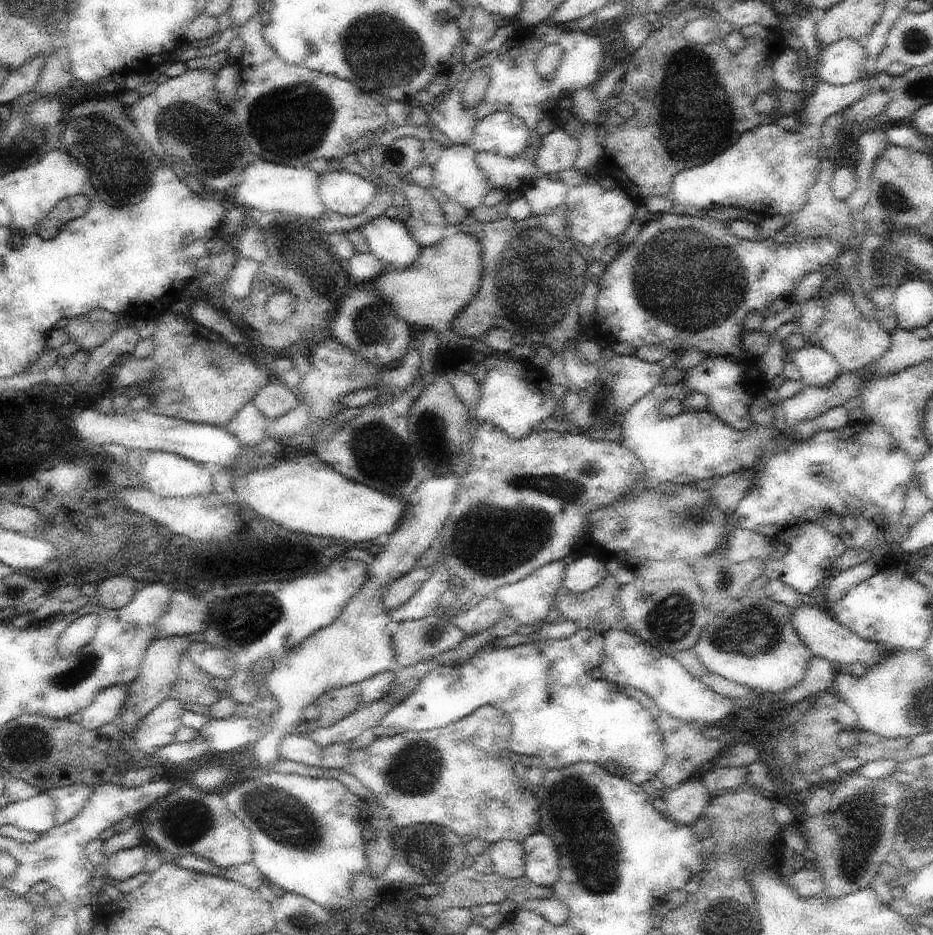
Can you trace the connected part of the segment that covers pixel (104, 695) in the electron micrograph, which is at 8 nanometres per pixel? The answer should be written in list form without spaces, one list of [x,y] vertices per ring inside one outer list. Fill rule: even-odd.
[[[130,684],[108,686],[94,698],[94,702],[81,713],[80,725],[86,729],[98,729],[108,724],[119,723],[124,702],[128,698]]]

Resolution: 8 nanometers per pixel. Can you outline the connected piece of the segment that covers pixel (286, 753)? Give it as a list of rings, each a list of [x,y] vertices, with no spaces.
[[[295,732],[286,736],[280,746],[282,759],[303,763],[309,766],[322,767],[323,749],[312,740],[310,734],[302,736],[302,733]]]

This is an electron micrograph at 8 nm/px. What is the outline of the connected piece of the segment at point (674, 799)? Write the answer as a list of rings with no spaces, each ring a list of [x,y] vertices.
[[[686,779],[679,785],[664,792],[666,804],[663,814],[682,826],[693,827],[696,820],[703,816],[710,804],[708,788],[700,780]]]

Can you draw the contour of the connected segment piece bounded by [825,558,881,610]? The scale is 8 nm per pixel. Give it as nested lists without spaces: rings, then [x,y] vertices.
[[[870,558],[868,562],[864,562],[850,568],[849,570],[844,570],[840,572],[834,580],[830,581],[830,586],[825,593],[826,606],[829,610],[832,610],[833,605],[838,601],[842,600],[842,596],[846,596],[848,592],[856,584],[868,580],[879,572],[881,569],[881,564],[879,561]]]

